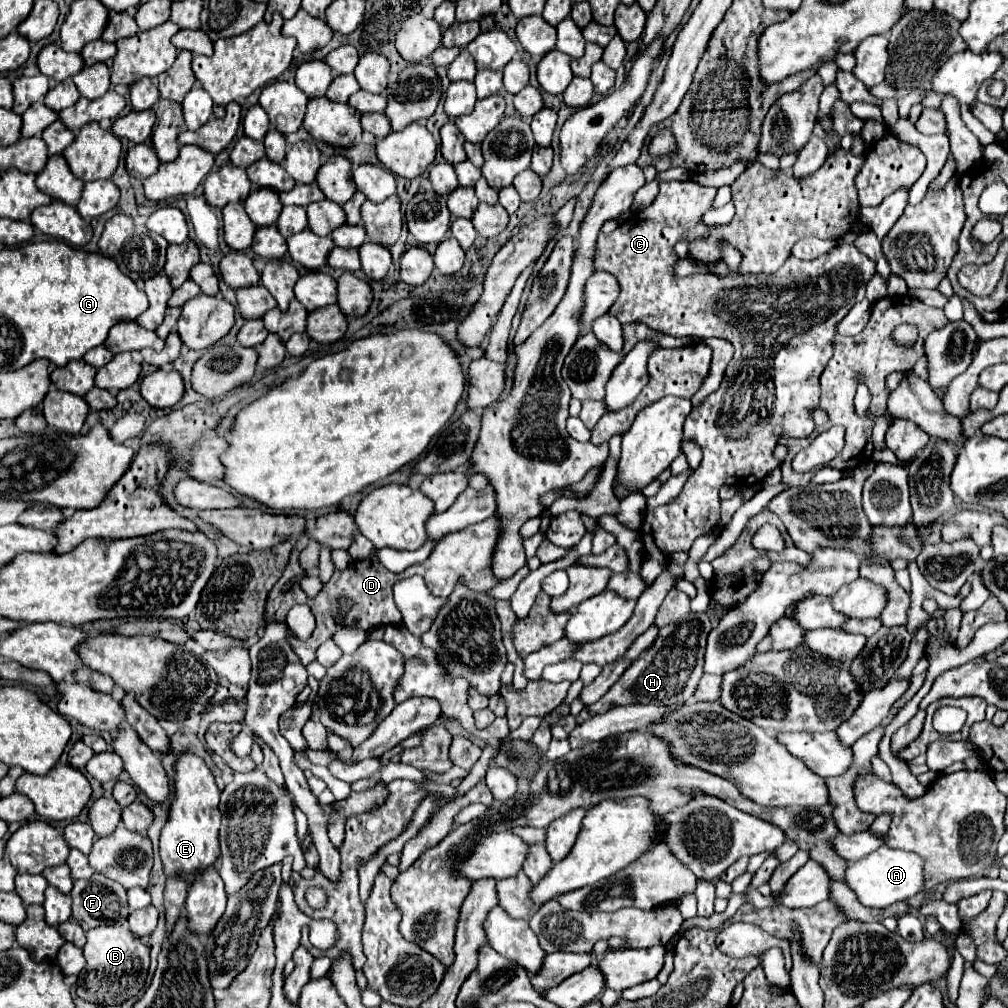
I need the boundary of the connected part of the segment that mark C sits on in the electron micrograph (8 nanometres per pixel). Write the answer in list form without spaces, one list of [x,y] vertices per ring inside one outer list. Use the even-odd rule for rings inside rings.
[[[660,181],[660,193],[656,195],[654,203],[650,207],[646,207],[644,211],[640,213],[634,213],[630,215],[616,231],[612,231],[610,235],[604,235],[600,233],[598,237],[598,247],[596,247],[596,257],[594,257],[594,263],[596,263],[596,270],[608,271],[612,273],[618,283],[620,283],[620,297],[616,299],[616,303],[610,307],[610,313],[620,321],[620,323],[644,323],[648,325],[650,329],[654,331],[664,331],[664,333],[670,333],[672,337],[700,337],[700,339],[706,339],[708,337],[708,315],[716,315],[720,321],[722,321],[722,331],[724,333],[716,333],[716,337],[720,339],[726,339],[734,345],[736,353],[734,353],[734,359],[730,361],[728,369],[726,369],[726,375],[720,383],[720,389],[714,391],[712,395],[708,395],[698,407],[692,407],[690,415],[686,417],[686,423],[683,426],[683,441],[691,439],[696,441],[702,449],[703,458],[698,466],[698,469],[694,469],[688,477],[688,481],[684,483],[684,489],[682,493],[668,505],[660,507],[660,509],[650,509],[648,511],[648,517],[646,517],[646,527],[650,529],[650,537],[652,537],[652,551],[648,549],[648,553],[644,553],[644,559],[642,559],[642,567],[640,567],[640,575],[642,579],[646,579],[646,583],[650,585],[670,563],[670,555],[674,551],[686,551],[692,547],[692,543],[704,535],[704,533],[710,533],[716,525],[718,525],[718,519],[720,519],[720,499],[718,499],[718,489],[722,485],[738,485],[744,481],[744,487],[752,487],[754,483],[762,481],[772,469],[778,467],[776,459],[772,457],[772,449],[774,449],[774,443],[778,441],[776,435],[774,435],[774,427],[784,427],[784,433],[786,437],[808,437],[812,431],[814,431],[814,423],[812,423],[812,417],[810,417],[810,409],[818,405],[818,399],[820,399],[820,375],[826,367],[826,363],[830,361],[832,353],[834,353],[834,335],[836,335],[836,325],[848,315],[848,311],[864,299],[864,289],[866,289],[866,283],[870,281],[870,277],[874,275],[874,261],[868,259],[866,255],[862,255],[854,245],[848,245],[848,243],[840,243],[836,245],[830,253],[814,259],[814,261],[800,261],[796,257],[788,257],[788,261],[774,273],[774,275],[744,275],[744,277],[732,277],[732,279],[726,279],[726,277],[720,277],[720,275],[712,275],[712,273],[704,273],[704,275],[694,275],[690,279],[676,279],[674,273],[672,273],[672,265],[676,263],[676,255],[672,251],[674,243],[678,243],[680,239],[684,239],[698,223],[700,223],[700,239],[706,239],[710,235],[710,227],[702,223],[702,215],[712,209],[712,201],[716,197],[716,189],[712,187],[704,187],[704,185],[698,185],[694,181]]]

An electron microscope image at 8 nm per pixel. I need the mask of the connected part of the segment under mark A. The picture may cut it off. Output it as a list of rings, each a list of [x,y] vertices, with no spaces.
[[[882,845],[882,847],[878,847],[878,851],[872,851],[870,855],[866,855],[866,859],[860,859],[860,861],[854,861],[848,865],[846,885],[852,889],[858,903],[862,903],[864,907],[884,909],[892,903],[908,901],[924,885],[922,857],[918,857],[916,853],[896,851],[896,849]]]

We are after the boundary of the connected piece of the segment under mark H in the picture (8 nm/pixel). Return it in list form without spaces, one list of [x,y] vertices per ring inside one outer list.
[[[690,613],[684,623],[670,623],[658,631],[652,647],[642,651],[642,655],[624,671],[618,683],[594,705],[590,705],[592,715],[606,713],[612,705],[630,705],[630,703],[658,703],[658,705],[676,705],[686,703],[702,677],[706,637],[710,633],[710,617],[706,613]]]

